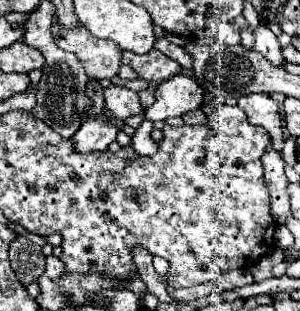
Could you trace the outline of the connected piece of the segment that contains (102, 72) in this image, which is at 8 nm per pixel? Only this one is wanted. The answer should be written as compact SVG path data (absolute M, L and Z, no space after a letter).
M52 20L50 30L54 42L62 50L78 56L90 78L102 80L118 74L118 68L122 64L122 50L118 48L116 42L94 38L82 24L72 28L62 28L56 20Z

